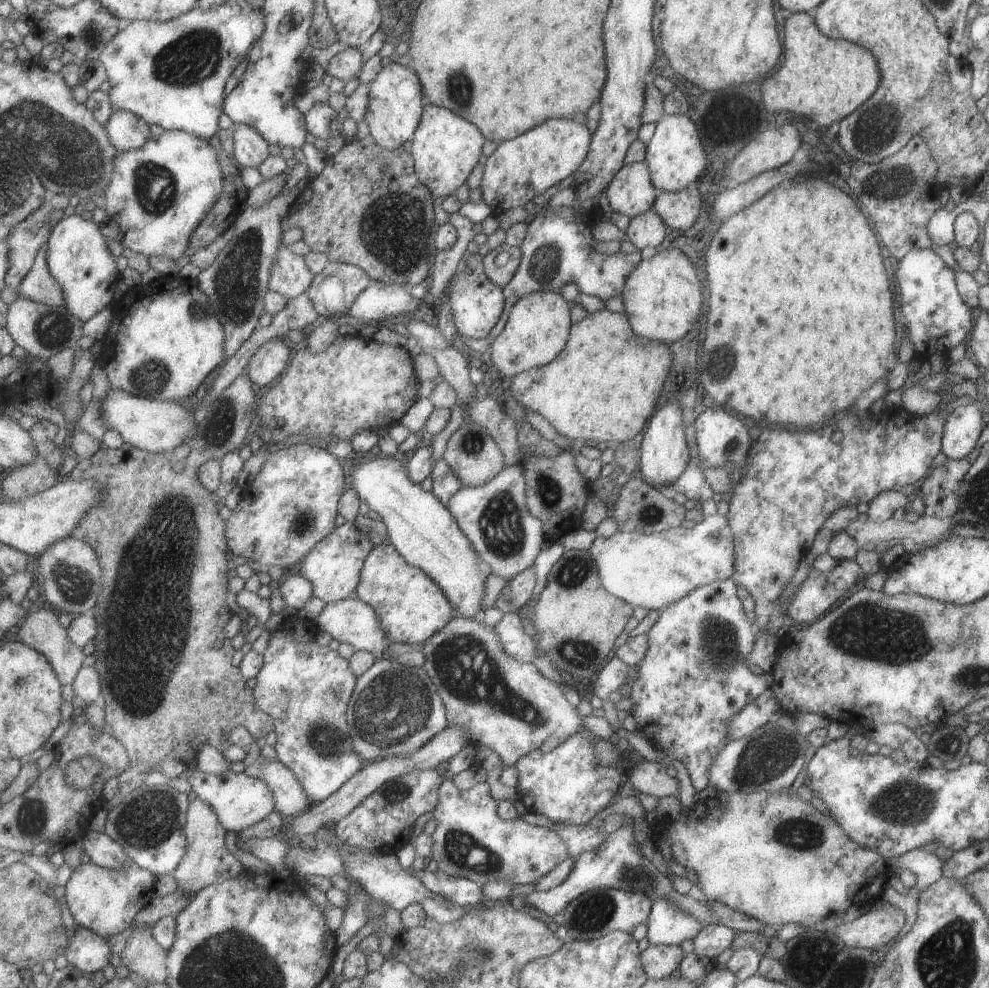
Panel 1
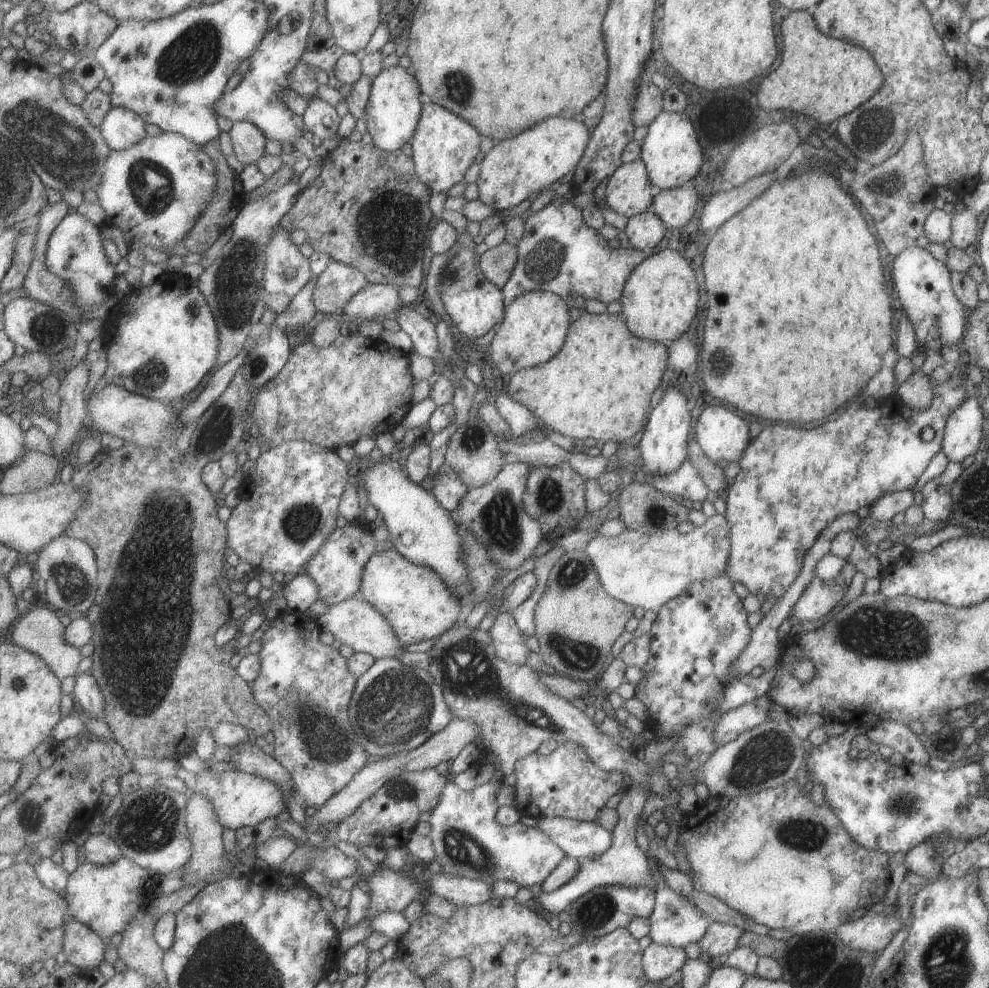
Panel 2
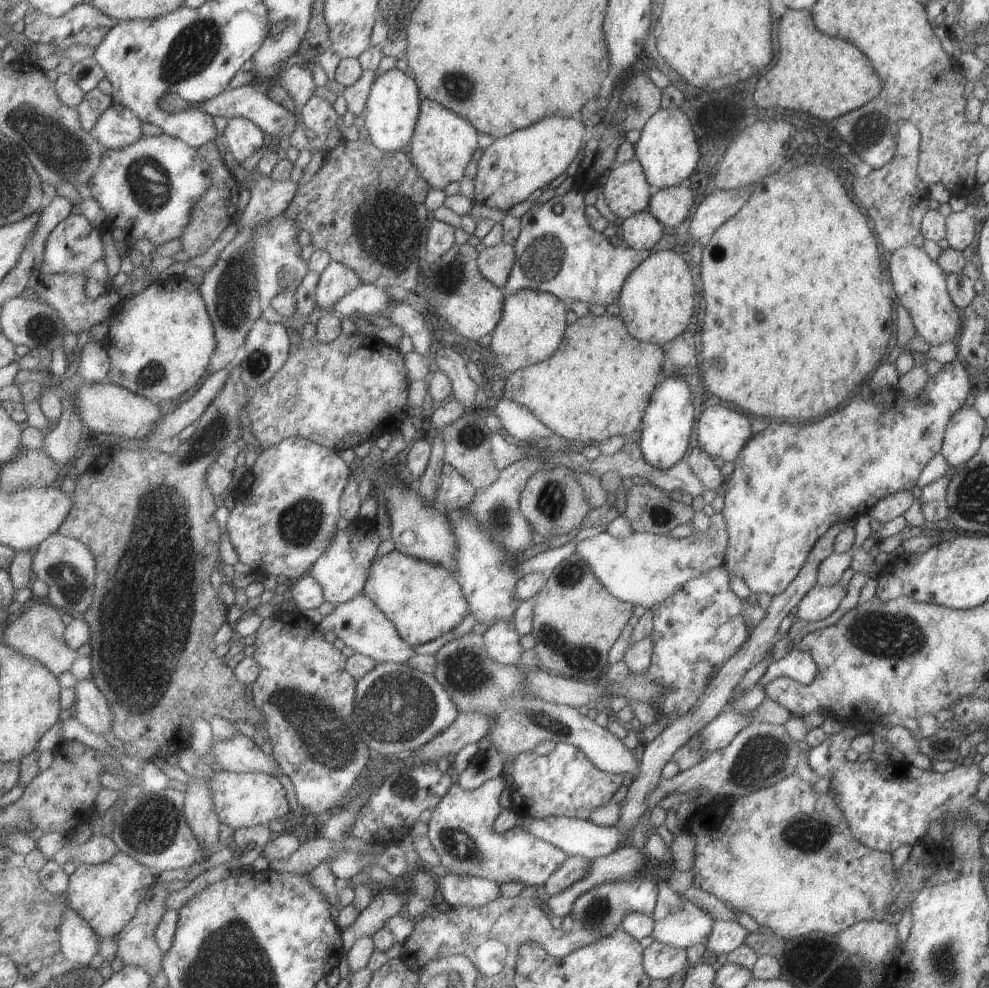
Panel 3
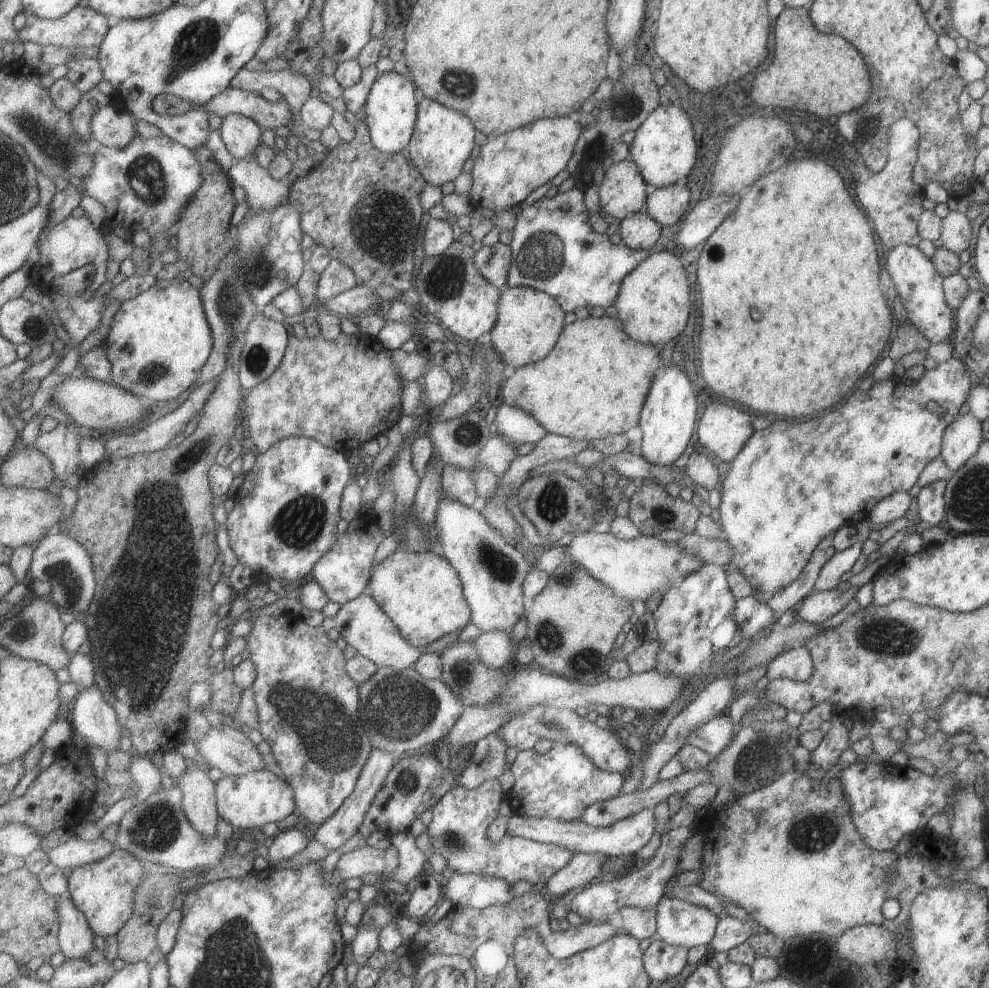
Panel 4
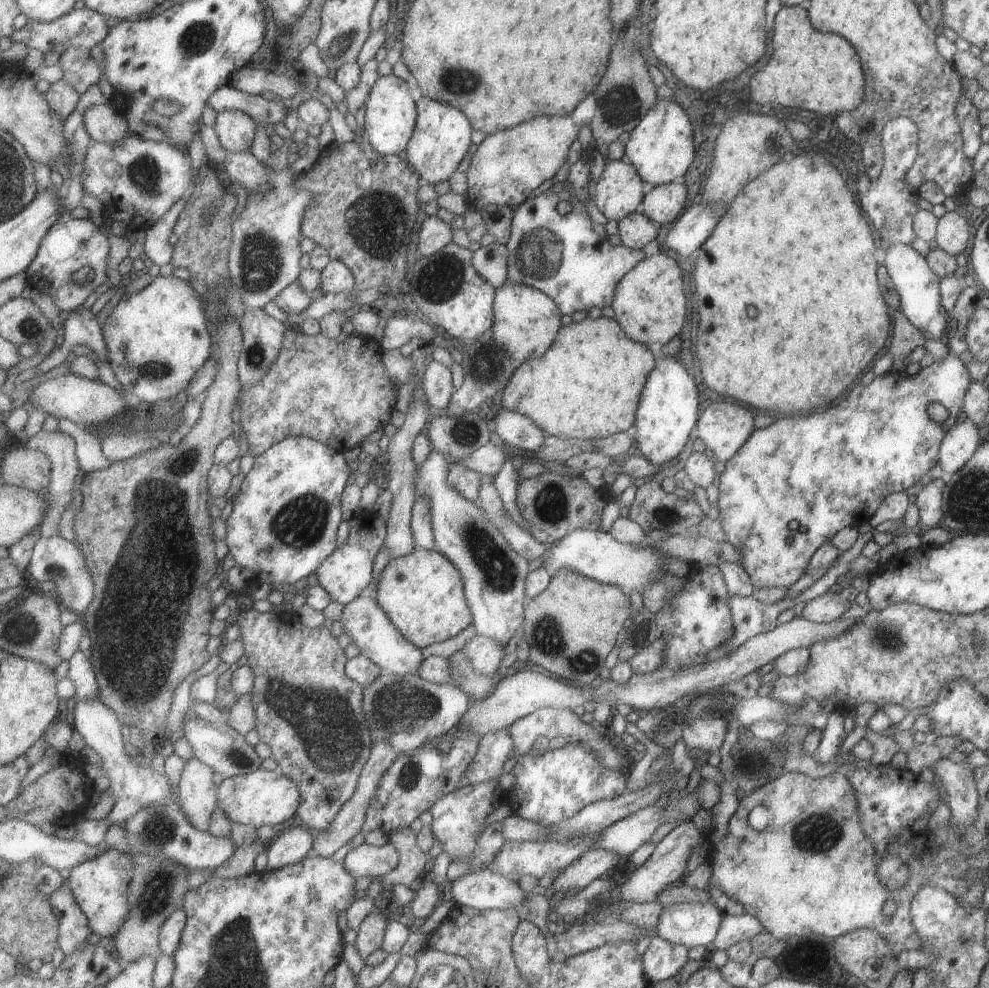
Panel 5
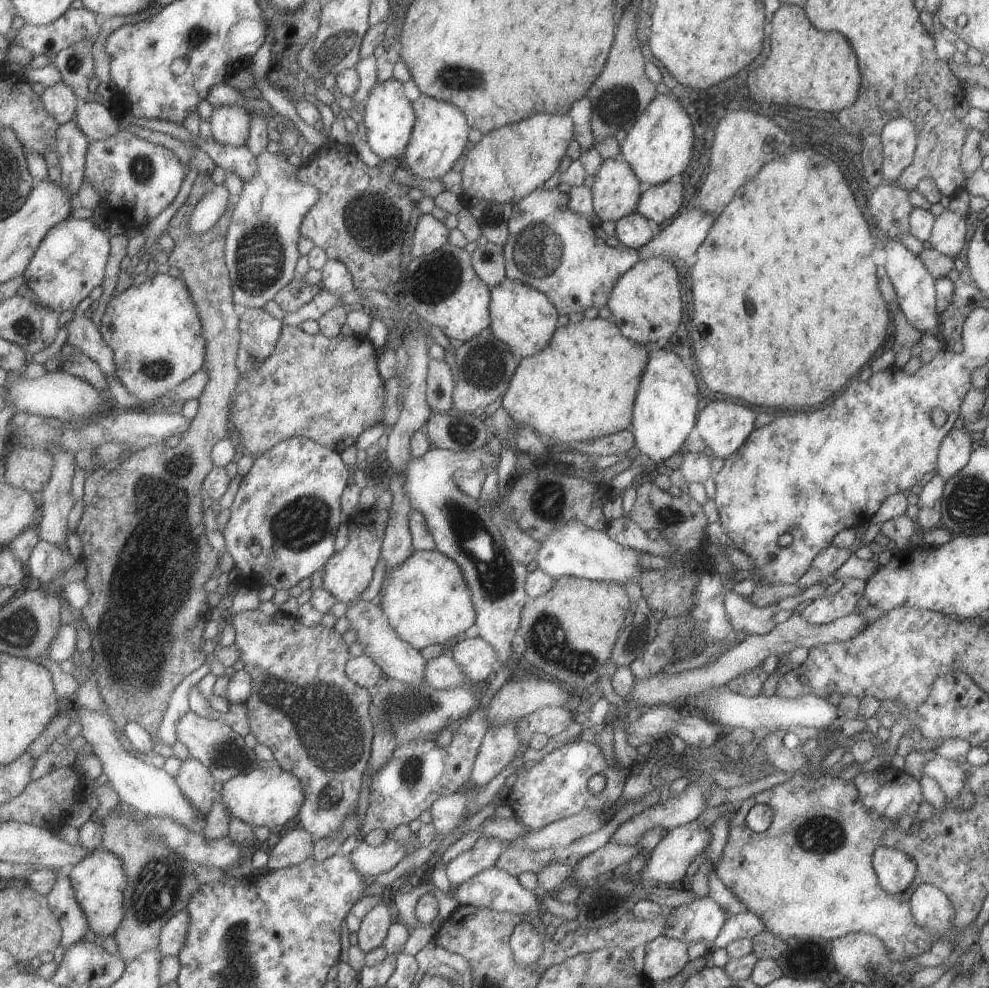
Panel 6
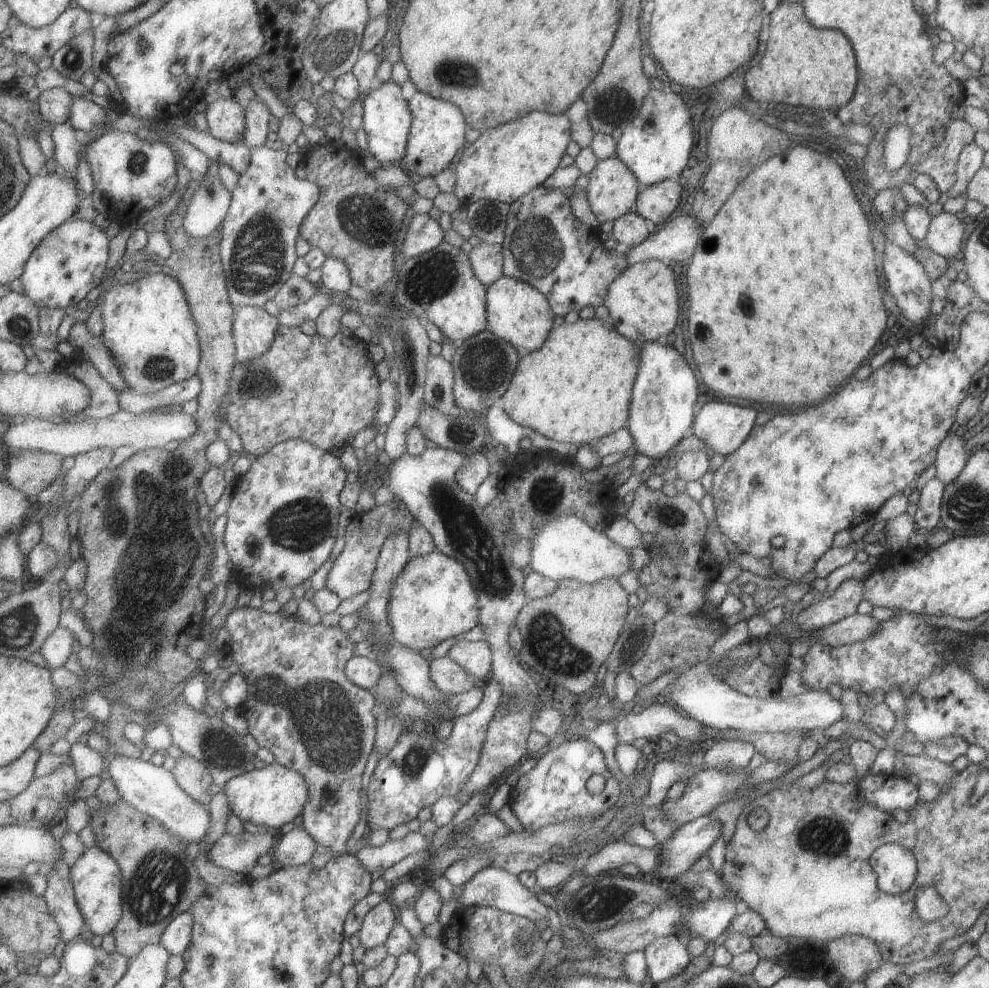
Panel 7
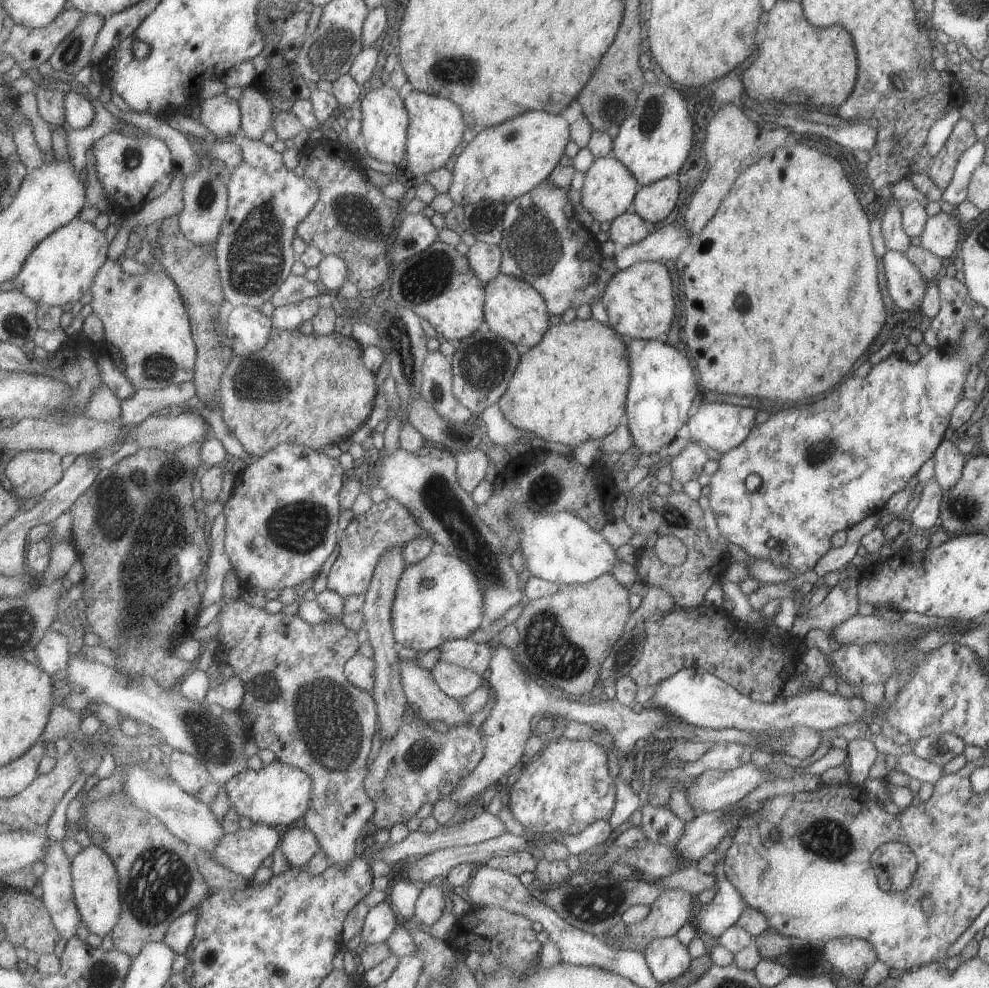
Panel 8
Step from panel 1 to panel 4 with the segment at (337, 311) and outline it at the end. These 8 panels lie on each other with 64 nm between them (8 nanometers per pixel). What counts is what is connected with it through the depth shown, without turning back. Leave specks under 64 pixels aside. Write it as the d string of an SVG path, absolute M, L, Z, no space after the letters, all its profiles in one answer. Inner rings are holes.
M333 259L327 270L322 273L318 290L318 302L327 302L329 298L351 291L357 286L357 274L343 262Z

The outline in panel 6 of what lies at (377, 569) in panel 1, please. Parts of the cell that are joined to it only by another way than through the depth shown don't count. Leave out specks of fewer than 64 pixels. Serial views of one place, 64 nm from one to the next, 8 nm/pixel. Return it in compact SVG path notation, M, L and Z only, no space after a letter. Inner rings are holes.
M415 551L399 566L385 574L378 596L379 604L393 628L415 648L423 650L431 644L446 643L459 634L468 633L476 624L477 611L463 569L459 563L441 551Z

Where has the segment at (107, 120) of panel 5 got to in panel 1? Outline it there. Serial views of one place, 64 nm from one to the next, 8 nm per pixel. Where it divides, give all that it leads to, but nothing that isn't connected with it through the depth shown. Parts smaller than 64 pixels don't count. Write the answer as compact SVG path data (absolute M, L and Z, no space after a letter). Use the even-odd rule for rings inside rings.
M114 111L106 124L110 140L119 151L127 152L143 148L151 140L149 123L131 111Z

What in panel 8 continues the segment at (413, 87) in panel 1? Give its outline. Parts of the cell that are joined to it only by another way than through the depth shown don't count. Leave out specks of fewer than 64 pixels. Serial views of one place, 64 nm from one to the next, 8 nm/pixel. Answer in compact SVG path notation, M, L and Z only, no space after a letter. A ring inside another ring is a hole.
M387 83L377 88L369 89L360 102L363 118L361 139L369 156L377 162L391 163L405 162L407 156L407 142L410 126L410 114L401 98L399 90Z

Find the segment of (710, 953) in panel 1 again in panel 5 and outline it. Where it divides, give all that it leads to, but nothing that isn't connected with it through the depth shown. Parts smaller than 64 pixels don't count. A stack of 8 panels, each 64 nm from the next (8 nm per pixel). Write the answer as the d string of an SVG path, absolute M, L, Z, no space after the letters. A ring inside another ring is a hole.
M749 914L739 916L724 915L721 918L713 944L717 950L727 950L735 942L750 941L753 936L764 931L756 917Z

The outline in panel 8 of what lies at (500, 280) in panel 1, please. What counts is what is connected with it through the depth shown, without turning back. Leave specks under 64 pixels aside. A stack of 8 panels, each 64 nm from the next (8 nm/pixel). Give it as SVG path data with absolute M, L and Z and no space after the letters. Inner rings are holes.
M477 240L467 252L468 259L484 284L494 281L502 273L503 253L500 245Z

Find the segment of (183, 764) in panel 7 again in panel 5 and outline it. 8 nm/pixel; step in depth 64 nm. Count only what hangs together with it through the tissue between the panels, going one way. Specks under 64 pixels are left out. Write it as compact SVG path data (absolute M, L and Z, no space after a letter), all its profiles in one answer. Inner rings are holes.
M193 757L185 764L183 777L180 781L180 798L183 804L184 814L198 830L207 831L211 828L213 814L218 808L218 790L215 780L213 780L213 768L207 766L199 758Z

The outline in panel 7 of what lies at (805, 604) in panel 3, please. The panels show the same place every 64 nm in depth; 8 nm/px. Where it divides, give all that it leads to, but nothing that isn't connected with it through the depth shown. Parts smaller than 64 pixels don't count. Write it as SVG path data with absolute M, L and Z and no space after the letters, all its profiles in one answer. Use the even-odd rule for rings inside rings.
M849 578L841 582L829 596L823 596L816 604L810 604L797 615L797 624L801 630L819 630L839 622L856 613L856 607L862 600L863 584L861 580Z

